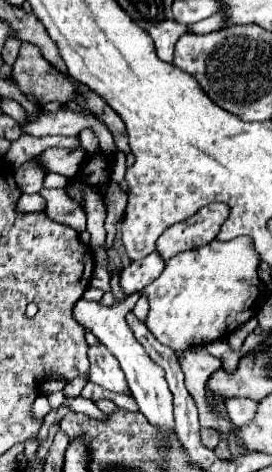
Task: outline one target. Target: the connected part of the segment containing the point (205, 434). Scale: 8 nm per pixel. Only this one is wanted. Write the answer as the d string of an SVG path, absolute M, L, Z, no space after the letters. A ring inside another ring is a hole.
M200 429L200 437L202 437L202 443L210 449L218 447L220 443L220 433L216 429Z

